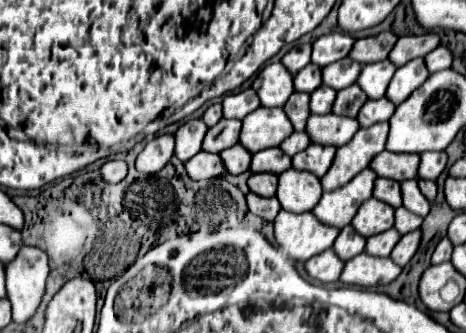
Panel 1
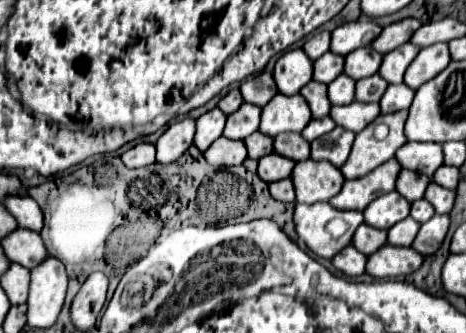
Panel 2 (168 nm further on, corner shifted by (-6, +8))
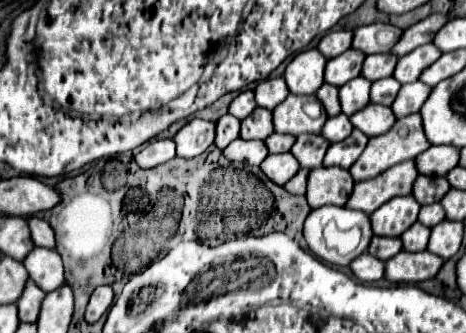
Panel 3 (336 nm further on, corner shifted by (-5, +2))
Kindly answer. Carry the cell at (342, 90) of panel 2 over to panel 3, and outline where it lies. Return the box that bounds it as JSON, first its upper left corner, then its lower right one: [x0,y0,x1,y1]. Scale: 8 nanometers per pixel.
[339,76,371,116]

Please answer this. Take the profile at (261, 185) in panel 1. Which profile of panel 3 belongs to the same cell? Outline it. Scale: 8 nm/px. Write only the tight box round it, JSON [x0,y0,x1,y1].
[261,152,299,184]

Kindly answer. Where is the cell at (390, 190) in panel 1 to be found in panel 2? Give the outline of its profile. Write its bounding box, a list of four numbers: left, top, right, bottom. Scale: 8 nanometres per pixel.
[396,170,430,202]

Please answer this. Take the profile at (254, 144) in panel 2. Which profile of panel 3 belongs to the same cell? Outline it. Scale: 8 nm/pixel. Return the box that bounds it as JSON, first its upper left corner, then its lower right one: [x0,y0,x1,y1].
[265,134,295,154]

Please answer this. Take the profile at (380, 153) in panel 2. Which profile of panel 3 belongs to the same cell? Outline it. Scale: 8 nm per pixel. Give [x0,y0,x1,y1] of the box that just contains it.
[349,114,431,182]

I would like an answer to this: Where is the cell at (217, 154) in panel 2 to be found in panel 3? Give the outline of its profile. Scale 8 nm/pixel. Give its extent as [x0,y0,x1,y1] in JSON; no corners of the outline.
[223,138,269,168]

